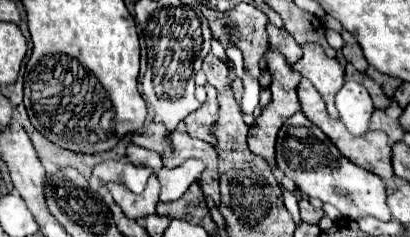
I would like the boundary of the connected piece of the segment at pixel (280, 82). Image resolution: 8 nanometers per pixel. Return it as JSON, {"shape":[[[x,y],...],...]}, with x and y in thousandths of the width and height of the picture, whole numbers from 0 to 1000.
{"shape":[[[656,186],[651,219],[646,219],[646,262],[651,262],[651,295],[661,312],[661,397],[666,397],[666,430],[632,481],[632,498],[622,506],[622,532],[607,549],[607,624],[612,641],[627,641],[632,658],[646,658],[646,675],[656,692],[671,684],[671,582],[676,582],[676,557],[685,540],[685,523],[715,489],[724,464],[729,464],[729,422],[724,422],[724,354],[734,338],[734,312],[724,312],[695,253],[695,236],[685,219],[676,219],[676,203],[666,203]]]}

